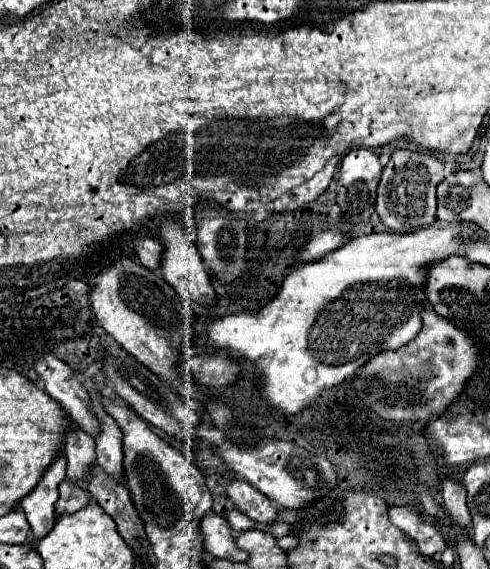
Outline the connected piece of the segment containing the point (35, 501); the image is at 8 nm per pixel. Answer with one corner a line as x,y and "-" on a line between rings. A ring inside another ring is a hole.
61,454
47,466
39,484
21,500
21,508
27,514
27,522
33,530
33,538
43,538
53,528
55,518
55,502
57,502
57,486
65,480
67,460

